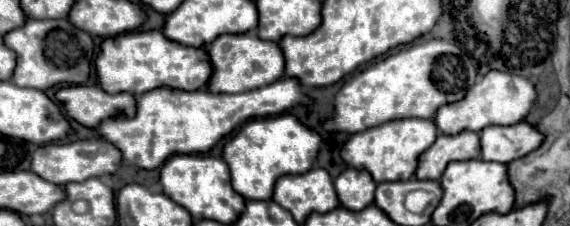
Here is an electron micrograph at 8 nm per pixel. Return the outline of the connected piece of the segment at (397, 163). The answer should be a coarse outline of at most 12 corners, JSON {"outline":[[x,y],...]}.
{"outline":[[432,119],[350,135],[342,159],[376,183],[408,181],[436,141]]}

